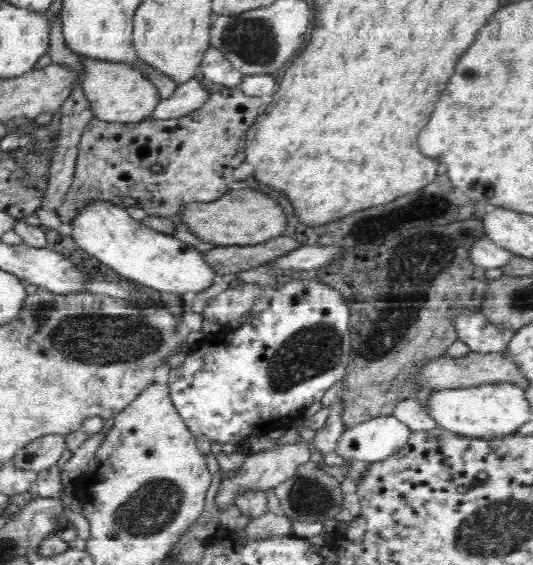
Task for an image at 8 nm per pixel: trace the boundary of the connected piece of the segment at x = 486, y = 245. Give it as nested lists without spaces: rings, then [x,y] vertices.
[[[480,234],[474,238],[468,248],[468,259],[474,266],[488,270],[490,268],[500,268],[512,258],[512,251],[498,246],[493,240],[490,240],[486,234]]]

